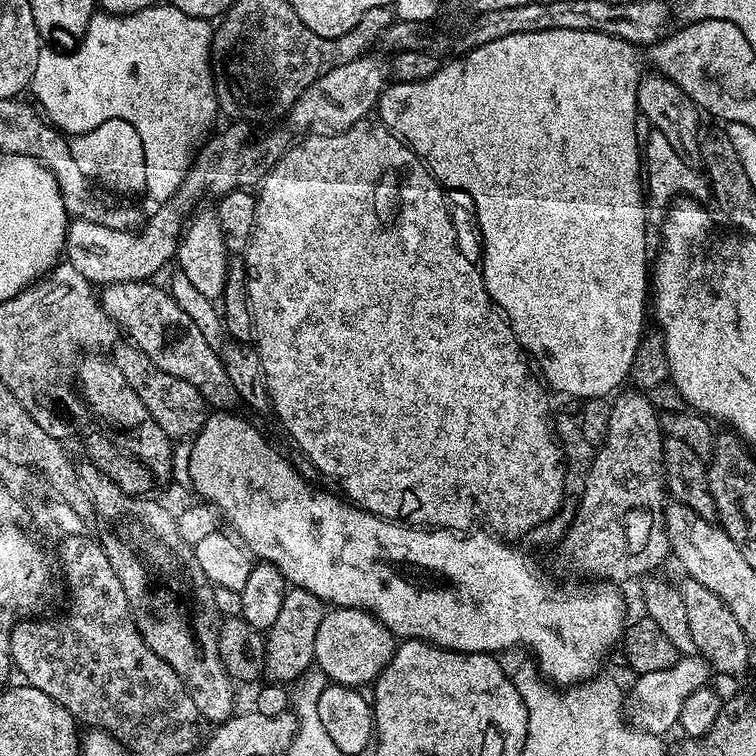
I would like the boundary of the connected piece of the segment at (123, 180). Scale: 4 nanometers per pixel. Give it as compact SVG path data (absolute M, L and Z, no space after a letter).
M110 119L94 130L76 135L69 139L68 149L71 158L77 163L78 170L89 179L98 181L108 189L120 194L139 194L146 184L146 158L142 138L138 130L125 119Z

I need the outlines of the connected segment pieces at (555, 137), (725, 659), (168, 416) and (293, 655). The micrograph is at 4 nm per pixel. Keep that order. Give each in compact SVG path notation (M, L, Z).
M538 30L537 32L527 32L526 34L506 34L506 38L494 38L494 42L486 42L486 46L478 46L470 52L463 53L459 58L452 58L456 60L450 61L449 64L447 61L433 76L426 78L422 82L414 82L413 84L389 83L384 93L380 96L378 105L379 123L386 128L392 129L392 133L399 136L424 161L428 171L440 181L445 189L453 190L452 188L457 188L458 191L465 192L472 199L472 208L476 211L477 222L480 223L480 236L484 239L484 264L482 260L484 285L488 293L492 295L492 301L507 316L508 324L525 353L550 373L552 376L551 383L555 384L558 392L564 396L581 396L580 400L584 402L596 397L611 397L621 387L619 384L623 380L627 381L629 379L634 354L638 350L641 339L646 332L646 327L644 328L644 308L646 312L646 305L650 300L650 252L648 256L649 213L646 211L646 188L642 183L642 140L640 136L639 138L636 137L636 120L638 121L636 91L640 85L641 78L646 75L645 71L640 69L642 66L640 58L643 64L642 52L637 45L626 42L622 38L614 38L610 34L602 34L594 30Z
M685 579L684 585L679 585L682 594L682 606L686 606L686 614L690 621L690 634L696 643L696 651L724 676L740 676L748 668L748 650L750 643L743 628L738 624L738 618L731 612L730 606L702 586L701 582Z
M131 342L117 343L111 349L110 358L118 366L118 370L122 370L122 374L126 374L126 382L130 382L130 386L138 394L138 398L142 398L146 410L150 410L154 422L158 422L158 426L162 426L162 430L166 430L168 436L192 438L203 428L210 415L210 405L204 400L203 394L190 382L164 373L140 348Z
M292 586L284 593L282 611L278 613L274 626L267 629L265 639L264 671L273 681L299 681L300 677L313 667L314 642L325 613L324 601L310 594L310 590Z

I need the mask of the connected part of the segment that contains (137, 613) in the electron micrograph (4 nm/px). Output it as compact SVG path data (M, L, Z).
M92 470L89 471L89 476L86 476L86 487L92 498L92 507L98 513L100 512L100 533L98 539L100 545L106 550L106 558L110 558L110 566L114 570L114 574L118 574L118 582L122 582L122 590L126 592L126 598L132 609L132 621L136 624L136 629L140 631L146 643L150 646L150 650L154 650L154 654L158 654L158 658L162 658L170 666L170 670L174 670L174 674L178 676L184 684L185 690L188 692L188 697L194 702L194 706L198 706L201 717L205 721L212 720L211 722L223 722L229 720L234 715L232 708L236 704L236 696L232 693L234 681L228 676L226 670L223 668L222 658L219 657L219 630L222 617L217 612L214 606L214 594L216 588L206 578L206 574L202 574L202 566L198 566L198 558L194 558L194 547L182 540L180 533L180 526L177 517L172 514L171 510L164 504L159 504L158 501L152 500L153 498L145 498L143 496L131 496L123 492L118 486L114 486L114 482L105 480L101 477L100 473Z

